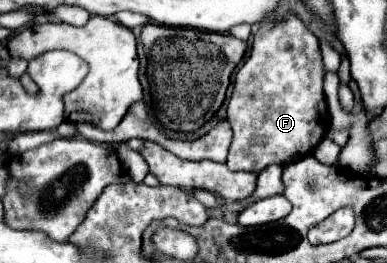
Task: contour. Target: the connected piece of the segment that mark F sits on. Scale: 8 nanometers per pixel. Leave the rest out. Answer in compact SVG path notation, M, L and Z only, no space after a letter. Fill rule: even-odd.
M287 16L279 22L261 22L259 30L253 36L251 54L235 76L235 86L227 108L227 120L233 128L227 166L231 170L247 170L259 174L269 164L287 166L313 154L317 144L331 128L331 116L323 94L323 76L325 68L319 40L297 16Z

